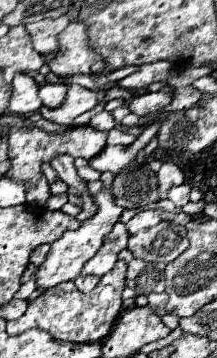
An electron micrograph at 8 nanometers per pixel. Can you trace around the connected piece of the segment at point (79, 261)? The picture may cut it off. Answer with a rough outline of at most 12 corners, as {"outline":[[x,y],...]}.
{"outline":[[111,184],[95,194],[97,214],[63,232],[35,272],[45,292],[75,280],[119,220]]}

